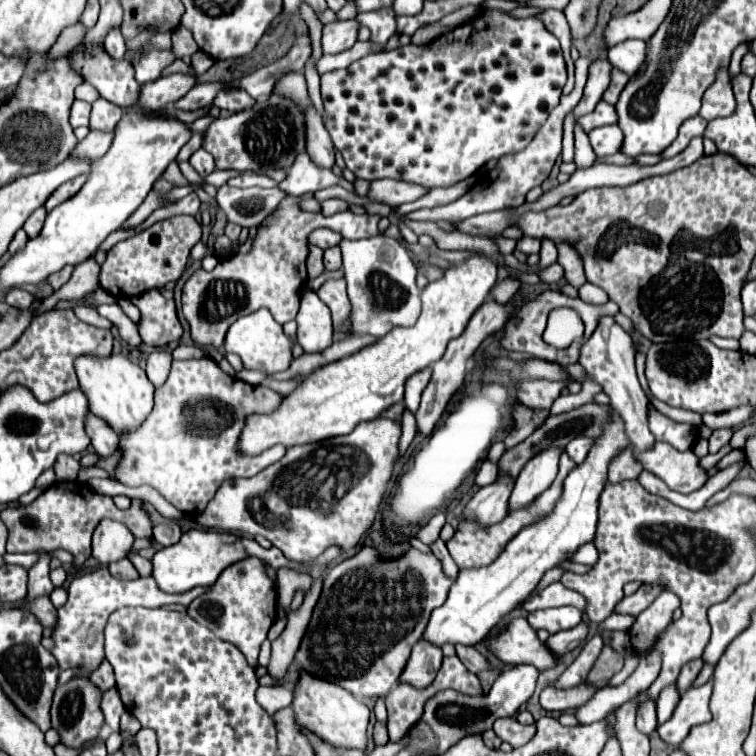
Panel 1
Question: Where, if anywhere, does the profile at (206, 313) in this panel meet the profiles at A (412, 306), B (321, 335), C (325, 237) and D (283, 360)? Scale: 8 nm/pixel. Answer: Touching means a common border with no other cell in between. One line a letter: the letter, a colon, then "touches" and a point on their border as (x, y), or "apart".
A: touches (360, 238)
B: touches (299, 304)
C: touches (325, 227)
D: touches (250, 314)

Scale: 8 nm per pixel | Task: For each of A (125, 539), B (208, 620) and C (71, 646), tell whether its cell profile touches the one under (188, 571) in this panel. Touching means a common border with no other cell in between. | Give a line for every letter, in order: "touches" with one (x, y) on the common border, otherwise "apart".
A: apart
B: touches (236, 562)
C: touches (171, 593)

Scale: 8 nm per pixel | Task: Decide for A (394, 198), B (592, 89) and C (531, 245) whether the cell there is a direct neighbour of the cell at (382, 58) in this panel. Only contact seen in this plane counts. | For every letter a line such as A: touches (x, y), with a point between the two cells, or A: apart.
A: touches (401, 180)
B: apart
C: apart

